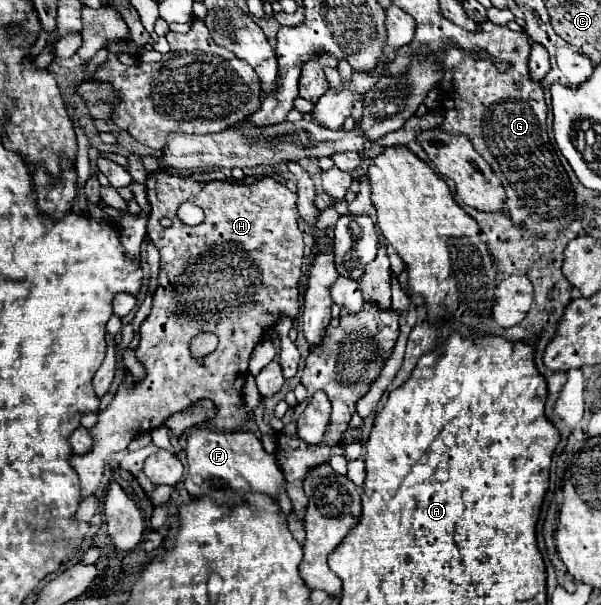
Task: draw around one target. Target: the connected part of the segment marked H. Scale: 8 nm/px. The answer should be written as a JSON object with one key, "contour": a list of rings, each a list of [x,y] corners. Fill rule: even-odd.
{"contour":[[[154,172],[154,174],[150,174],[148,180],[146,180],[146,192],[148,192],[148,202],[150,202],[150,206],[152,206],[152,210],[150,210],[150,220],[148,220],[148,236],[150,236],[150,240],[154,242],[154,246],[158,248],[158,252],[160,252],[158,288],[156,288],[154,294],[152,294],[152,310],[150,310],[148,318],[146,318],[146,320],[142,322],[142,326],[140,326],[140,344],[138,344],[138,348],[136,348],[136,358],[138,358],[138,362],[144,366],[146,376],[144,376],[142,380],[136,380],[132,386],[128,386],[126,380],[122,380],[122,384],[118,386],[118,392],[114,394],[114,400],[108,404],[106,410],[102,410],[102,412],[98,414],[96,426],[90,430],[90,434],[92,434],[92,438],[94,438],[94,448],[92,448],[92,452],[82,454],[82,456],[72,456],[72,458],[70,458],[72,468],[74,468],[76,474],[80,476],[82,498],[86,498],[86,496],[90,496],[90,494],[96,492],[96,488],[98,488],[98,484],[100,484],[100,480],[102,480],[104,464],[106,464],[106,460],[108,460],[114,452],[126,450],[128,442],[130,442],[134,436],[146,434],[146,432],[158,428],[160,424],[164,424],[164,420],[166,420],[168,416],[172,416],[172,414],[176,414],[176,412],[180,412],[180,410],[186,410],[188,406],[196,404],[196,402],[202,400],[202,398],[210,398],[210,400],[214,402],[214,406],[216,406],[216,414],[214,414],[214,418],[210,420],[210,426],[212,426],[212,428],[216,428],[216,430],[238,430],[238,428],[246,422],[246,418],[248,418],[248,410],[246,410],[244,400],[242,400],[242,386],[244,386],[246,372],[248,372],[248,358],[250,358],[250,352],[252,352],[254,346],[262,340],[262,336],[264,336],[268,330],[272,330],[272,328],[276,326],[276,322],[278,322],[280,318],[288,316],[288,318],[296,320],[298,314],[300,314],[298,278],[300,278],[300,274],[302,274],[300,268],[302,268],[304,242],[302,242],[300,228],[298,228],[298,210],[296,210],[296,198],[298,198],[298,196],[296,196],[294,192],[290,192],[286,186],[278,184],[276,180],[272,180],[272,178],[268,178],[268,176],[264,176],[264,178],[256,180],[254,184],[246,186],[246,184],[230,184],[230,182],[220,182],[220,180],[196,182],[192,176],[172,176],[172,174],[166,174],[166,172]],[[182,202],[192,202],[192,204],[196,204],[196,206],[200,206],[200,208],[204,210],[204,222],[198,224],[198,226],[186,226],[184,222],[180,222],[180,220],[176,218],[176,208],[178,208],[178,204],[182,204]],[[162,218],[170,218],[170,220],[172,220],[172,226],[168,226],[168,228],[160,226],[160,220],[162,220]],[[200,332],[214,332],[214,334],[218,336],[218,348],[216,348],[212,354],[208,354],[202,364],[200,364],[200,362],[192,356],[192,352],[190,352],[190,342],[192,342],[192,338],[194,338],[196,334],[200,334]]]}

